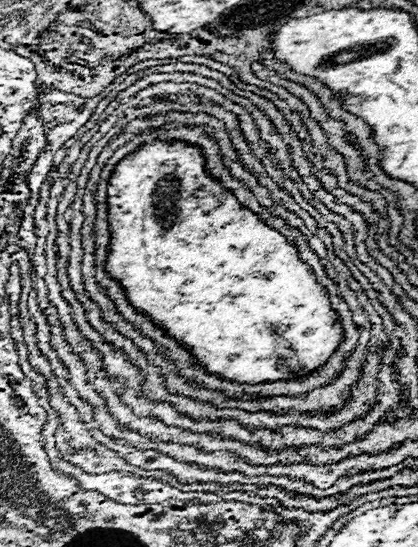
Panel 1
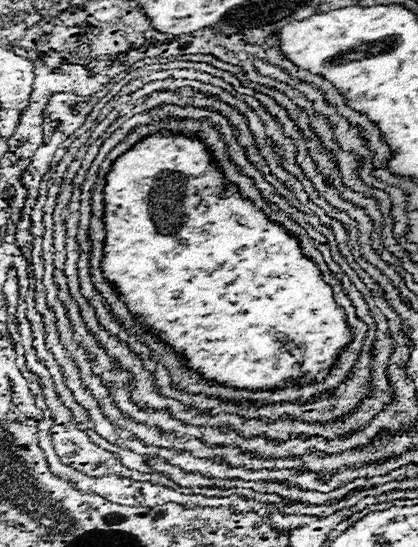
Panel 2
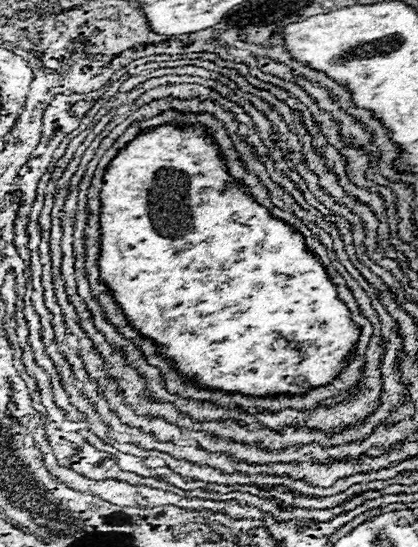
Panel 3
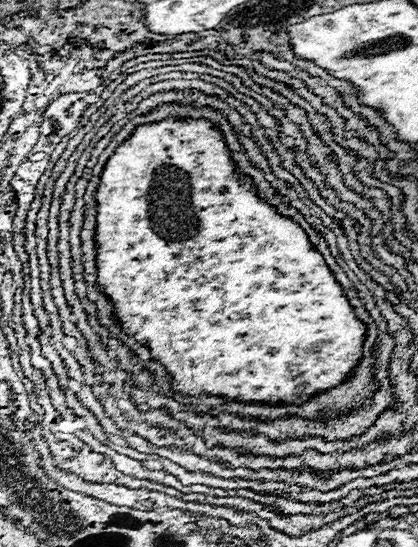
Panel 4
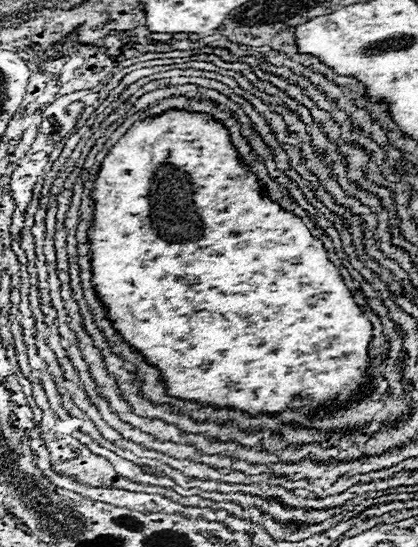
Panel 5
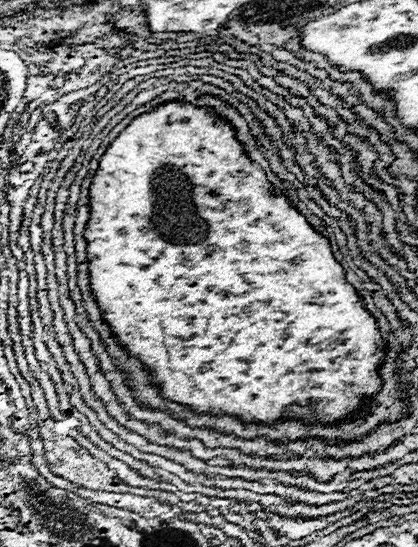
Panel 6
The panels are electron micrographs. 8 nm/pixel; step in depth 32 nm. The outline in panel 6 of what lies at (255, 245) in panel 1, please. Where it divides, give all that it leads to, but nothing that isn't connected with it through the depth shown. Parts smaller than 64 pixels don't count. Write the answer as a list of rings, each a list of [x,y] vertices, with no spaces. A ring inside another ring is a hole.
[[[176,102],[164,104],[158,110],[138,116],[108,146],[90,186],[90,222],[86,226],[86,242],[92,270],[92,292],[96,302],[100,302],[100,310],[104,310],[104,318],[108,318],[108,324],[116,330],[118,342],[154,372],[154,384],[160,386],[162,396],[168,400],[188,404],[194,412],[236,414],[246,422],[272,422],[284,414],[300,416],[306,422],[324,420],[322,414],[326,414],[326,420],[330,422],[348,416],[382,386],[378,368],[384,360],[384,350],[376,346],[380,340],[376,320],[370,316],[356,290],[346,284],[344,270],[332,258],[328,240],[316,234],[306,218],[286,204],[284,196],[272,194],[264,172],[248,160],[242,146],[234,140],[232,128],[204,108]]]

